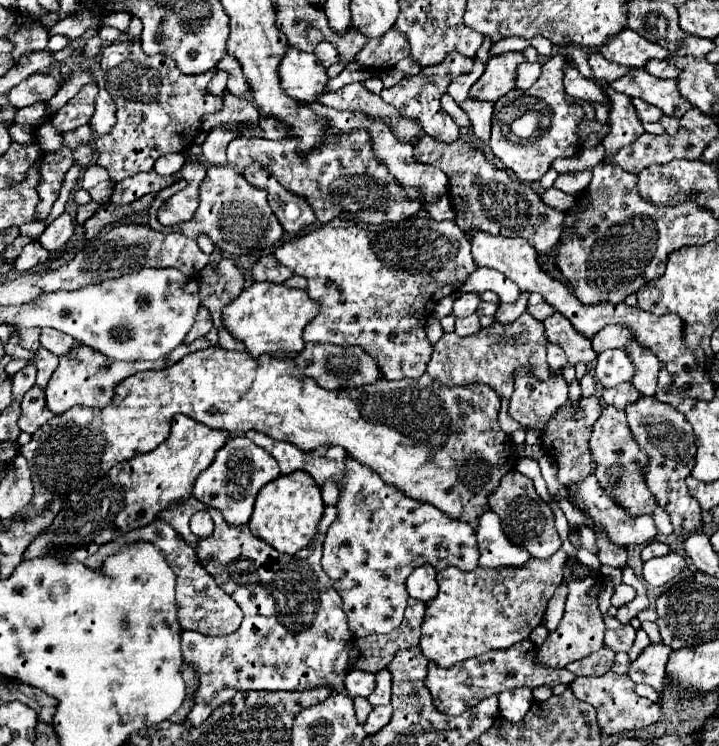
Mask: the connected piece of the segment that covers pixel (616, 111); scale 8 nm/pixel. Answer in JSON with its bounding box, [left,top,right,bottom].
[602,86,644,162]

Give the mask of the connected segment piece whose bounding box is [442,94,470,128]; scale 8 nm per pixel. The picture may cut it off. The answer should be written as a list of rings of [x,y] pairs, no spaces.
[[[444,94],[444,96],[442,96],[442,108],[444,108],[444,112],[446,112],[446,114],[450,114],[450,116],[456,120],[456,124],[458,124],[458,126],[462,126],[462,128],[464,128],[464,122],[470,122],[468,118],[464,118],[464,116],[462,116],[462,108],[460,108],[460,106],[458,106],[458,104],[448,96],[448,94]]]

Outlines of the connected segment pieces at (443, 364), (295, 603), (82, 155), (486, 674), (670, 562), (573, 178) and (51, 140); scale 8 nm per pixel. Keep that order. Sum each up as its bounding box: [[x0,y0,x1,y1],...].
[[428,312,550,398],[158,498,352,726],[74,144,94,168],[426,640,576,716],[644,552,688,586],[554,170,592,194],[36,122,62,152]]

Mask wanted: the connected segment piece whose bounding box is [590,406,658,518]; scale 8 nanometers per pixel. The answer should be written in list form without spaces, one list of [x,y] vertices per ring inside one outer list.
[[[614,406],[604,408],[604,412],[598,418],[598,422],[594,424],[594,430],[590,436],[590,452],[592,452],[592,456],[594,456],[592,460],[596,464],[594,476],[598,478],[598,484],[618,506],[622,506],[632,518],[642,516],[642,514],[652,514],[656,510],[656,506],[658,506],[656,498],[648,490],[644,472],[642,472],[642,468],[646,468],[646,464],[648,464],[648,454],[642,452],[640,446],[634,442],[624,410],[616,410]]]

